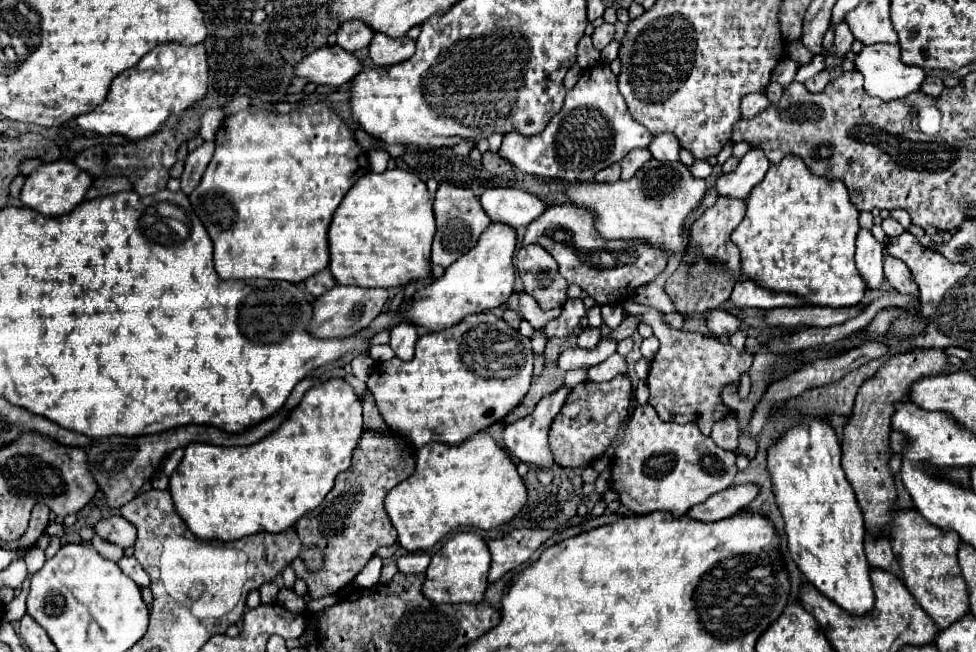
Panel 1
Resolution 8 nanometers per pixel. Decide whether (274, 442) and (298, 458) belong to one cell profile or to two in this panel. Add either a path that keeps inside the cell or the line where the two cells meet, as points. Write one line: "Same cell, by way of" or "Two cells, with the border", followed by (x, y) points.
Same cell, by way of (287, 450)

